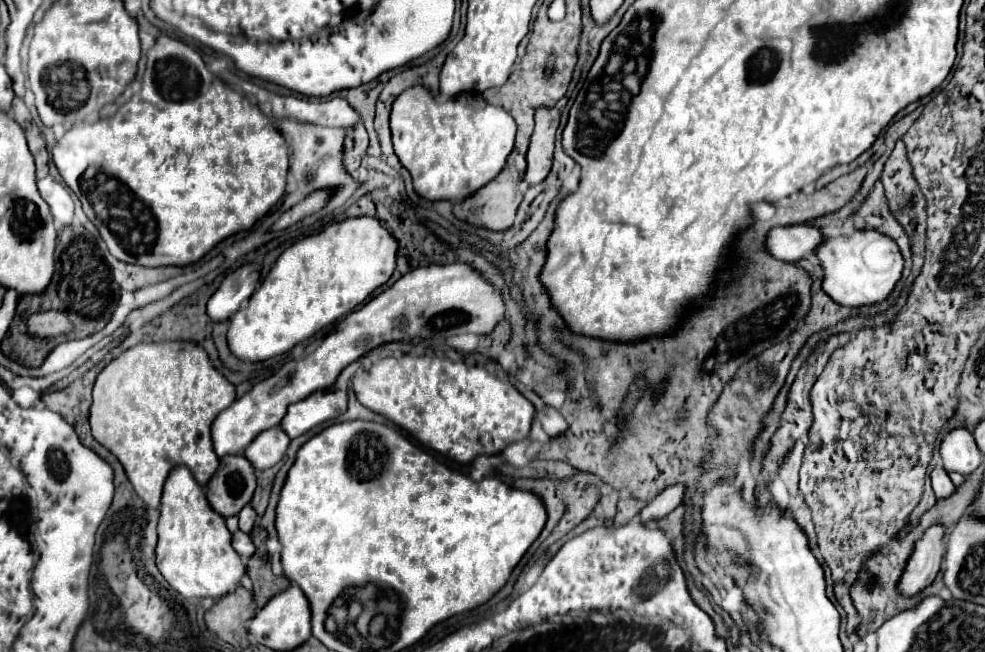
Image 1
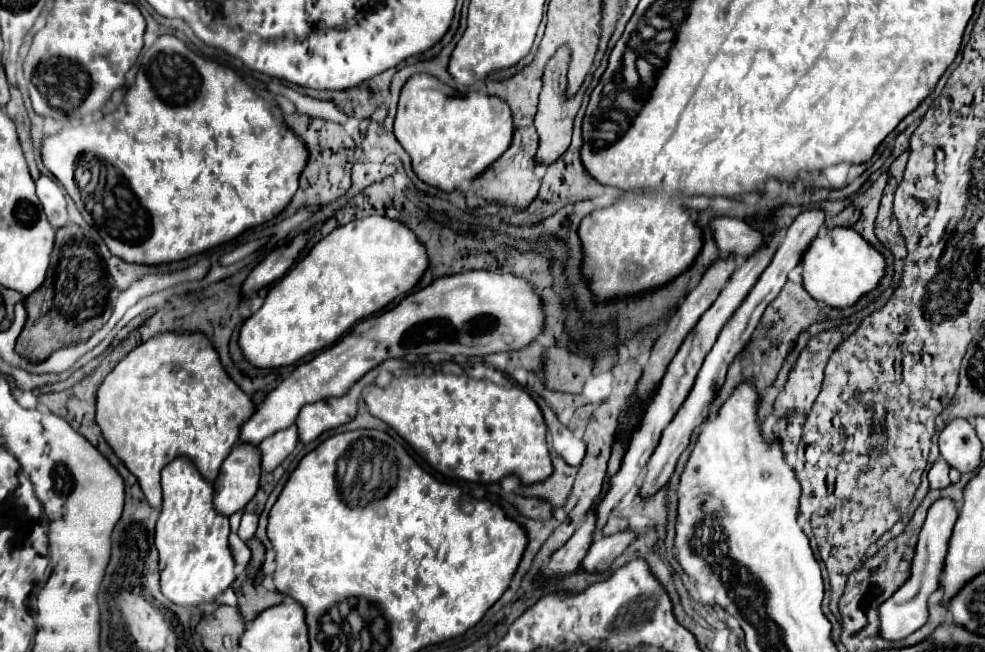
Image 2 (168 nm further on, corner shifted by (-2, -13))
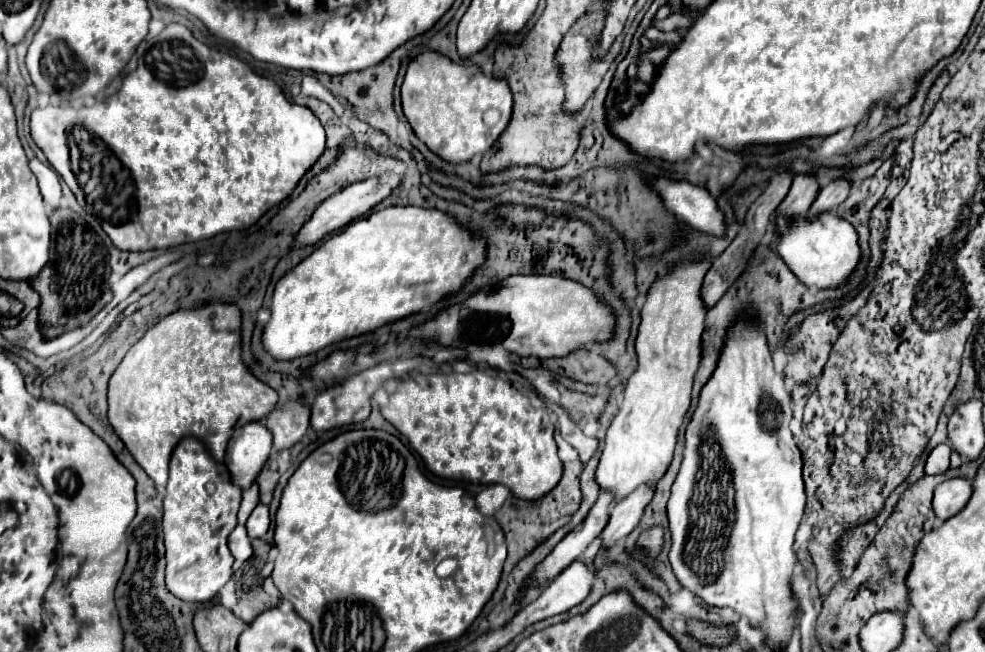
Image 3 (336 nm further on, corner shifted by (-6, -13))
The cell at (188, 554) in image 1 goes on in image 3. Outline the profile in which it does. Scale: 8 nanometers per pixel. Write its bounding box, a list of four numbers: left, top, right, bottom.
[163,436,241,602]

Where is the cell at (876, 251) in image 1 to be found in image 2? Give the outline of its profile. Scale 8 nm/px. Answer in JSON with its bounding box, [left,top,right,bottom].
[801,228,885,308]

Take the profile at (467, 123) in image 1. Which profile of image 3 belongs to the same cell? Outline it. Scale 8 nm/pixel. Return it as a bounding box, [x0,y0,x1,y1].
[401,52,513,162]

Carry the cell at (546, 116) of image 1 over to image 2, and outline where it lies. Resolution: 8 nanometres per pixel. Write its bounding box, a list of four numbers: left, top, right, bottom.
[535,56,581,166]

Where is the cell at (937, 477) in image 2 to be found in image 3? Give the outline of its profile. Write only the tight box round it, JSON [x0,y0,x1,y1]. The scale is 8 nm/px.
[925,444,951,474]

